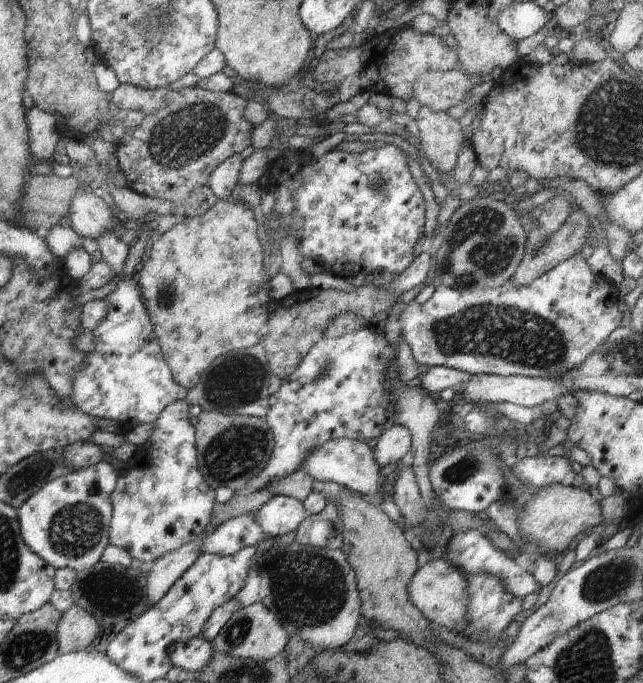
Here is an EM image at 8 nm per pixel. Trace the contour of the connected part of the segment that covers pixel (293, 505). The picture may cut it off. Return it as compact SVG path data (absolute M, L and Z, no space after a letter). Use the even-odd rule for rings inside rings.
M276 495L254 514L263 531L274 538L294 532L308 516L303 503L284 495Z

